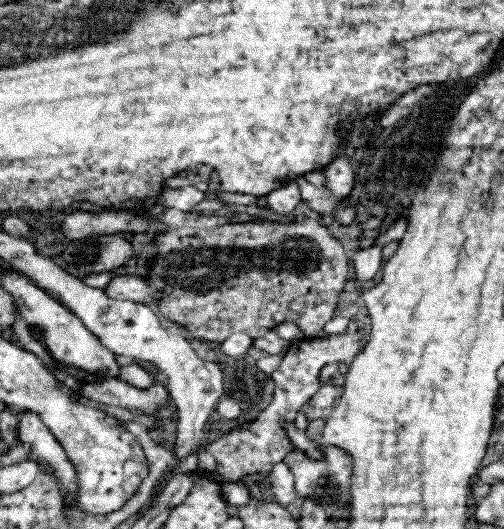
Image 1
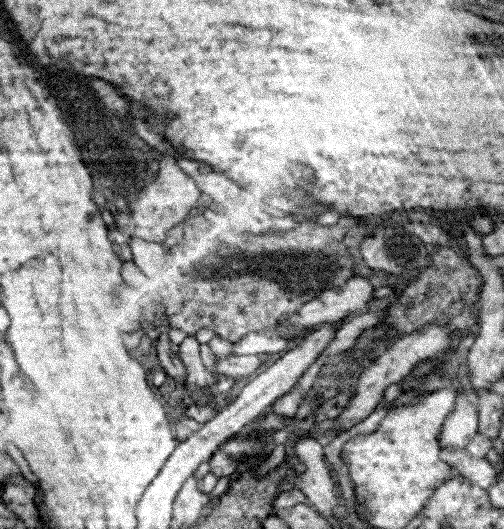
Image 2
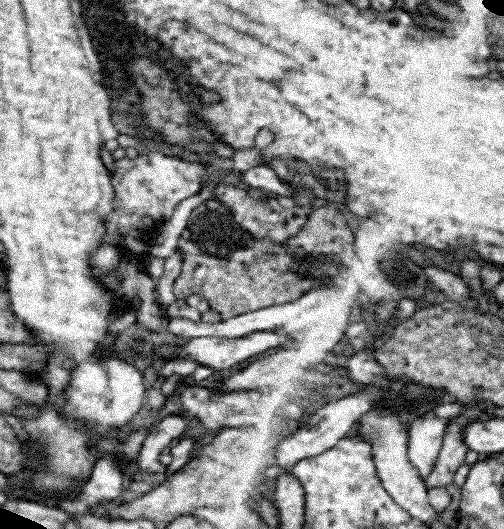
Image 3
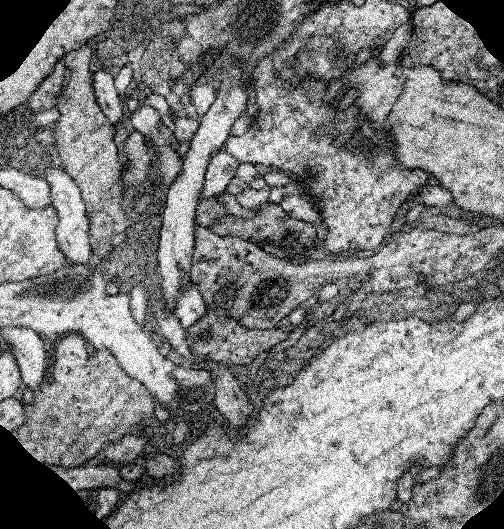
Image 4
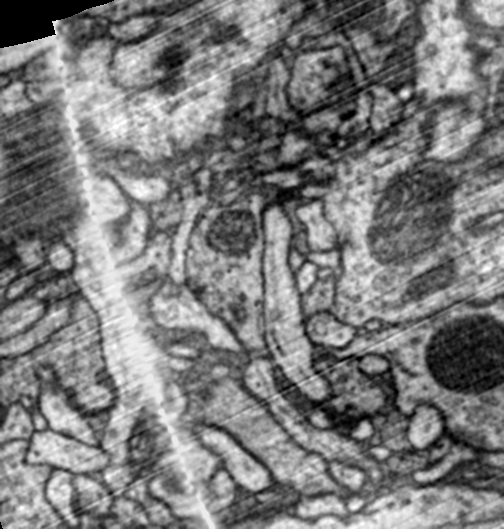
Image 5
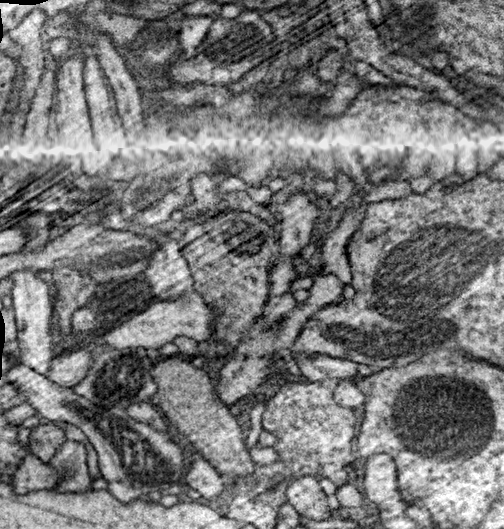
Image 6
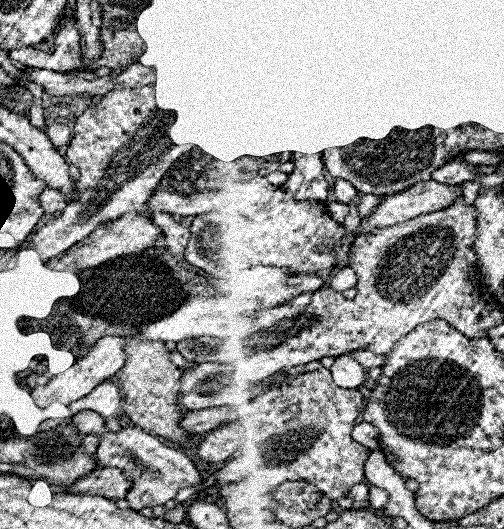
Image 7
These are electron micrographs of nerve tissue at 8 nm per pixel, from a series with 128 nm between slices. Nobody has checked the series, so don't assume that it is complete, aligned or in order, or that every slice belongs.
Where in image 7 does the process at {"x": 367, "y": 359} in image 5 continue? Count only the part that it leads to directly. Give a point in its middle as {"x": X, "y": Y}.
{"x": 347, "y": 374}

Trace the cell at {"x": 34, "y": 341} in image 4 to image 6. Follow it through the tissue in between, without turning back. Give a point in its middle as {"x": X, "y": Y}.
{"x": 31, "y": 297}

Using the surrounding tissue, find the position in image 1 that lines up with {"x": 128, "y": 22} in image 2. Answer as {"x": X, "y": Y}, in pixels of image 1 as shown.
{"x": 381, "y": 27}

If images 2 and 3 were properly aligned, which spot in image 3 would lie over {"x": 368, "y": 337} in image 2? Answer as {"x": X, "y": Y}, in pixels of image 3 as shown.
{"x": 352, "y": 366}

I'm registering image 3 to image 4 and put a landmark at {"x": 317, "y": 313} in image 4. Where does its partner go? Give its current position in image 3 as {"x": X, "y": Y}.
{"x": 265, "y": 175}

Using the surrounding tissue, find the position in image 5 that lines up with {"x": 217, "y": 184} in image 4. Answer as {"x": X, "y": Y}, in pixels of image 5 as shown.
{"x": 308, "y": 323}

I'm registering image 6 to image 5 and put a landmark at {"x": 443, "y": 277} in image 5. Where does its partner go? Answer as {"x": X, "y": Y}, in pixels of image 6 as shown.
{"x": 438, "y": 339}

